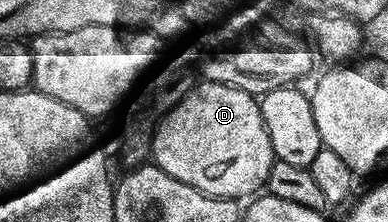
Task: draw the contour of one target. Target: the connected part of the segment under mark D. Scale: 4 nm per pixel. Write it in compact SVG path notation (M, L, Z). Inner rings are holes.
M202 81L202 84L195 86L189 95L186 95L177 107L166 115L153 136L153 162L164 173L176 177L176 181L184 181L184 185L192 185L197 191L202 191L206 195L212 195L215 199L237 199L245 200L245 195L254 197L259 194L270 182L270 170L276 162L274 157L273 143L269 137L269 129L265 125L265 119L262 116L262 104L255 96L250 95L244 89L233 87L227 83L215 83L213 81Z

